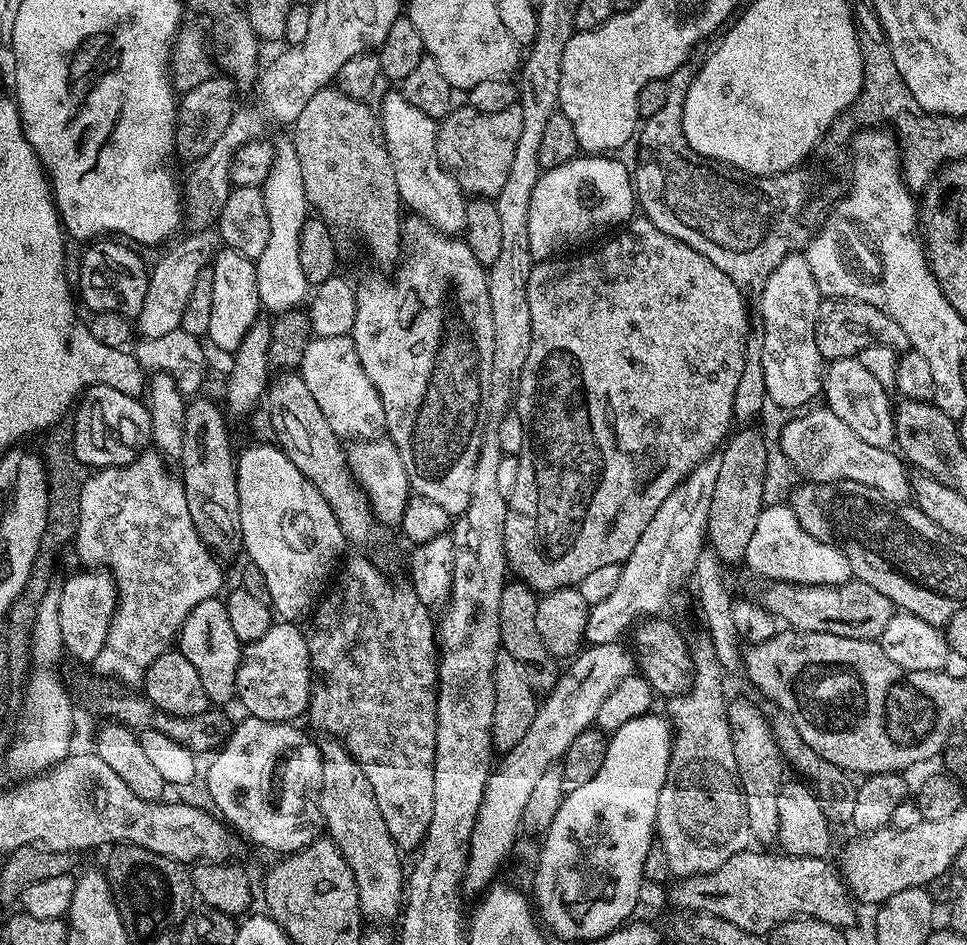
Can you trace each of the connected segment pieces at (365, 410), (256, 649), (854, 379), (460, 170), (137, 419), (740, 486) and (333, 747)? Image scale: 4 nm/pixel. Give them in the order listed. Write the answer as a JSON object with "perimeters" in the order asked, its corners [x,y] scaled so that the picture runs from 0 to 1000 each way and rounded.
{"perimeters":[[[[363,354],[324,357],[313,371],[308,396],[333,433],[347,459],[354,463],[388,465],[398,456],[398,438],[394,421],[370,380]]],[[[302,658],[282,659],[271,675],[251,683],[248,703],[244,707],[243,740],[255,757],[272,762],[302,764],[319,752],[325,712],[323,697],[319,695],[315,670]]],[[[884,376],[861,381],[855,386],[850,419],[851,422],[856,422],[853,423],[854,431],[867,438],[867,442],[871,442],[871,447],[875,447],[875,451],[879,451],[879,455],[891,463],[891,468],[900,468],[900,472],[909,474],[923,469],[925,432],[921,426],[918,429],[919,416]]],[[[537,109],[523,112],[523,116],[511,120],[496,119],[487,112],[468,113],[454,128],[451,137],[451,158],[459,179],[474,193],[476,200],[485,208],[511,210],[519,201],[527,185],[532,167],[532,154],[540,139],[540,116]]],[[[92,406],[86,413],[72,446],[75,449],[75,479],[88,493],[96,491],[94,494],[99,497],[132,491],[142,483],[143,475],[154,469],[157,460],[154,429],[148,422],[109,406]]],[[[769,451],[765,455],[754,460],[744,479],[745,489],[739,492],[741,506],[737,526],[734,527],[730,570],[744,593],[753,599],[761,596],[764,598],[768,594],[771,578],[776,578],[776,568],[784,558],[786,542],[792,537],[789,510],[793,502],[793,476],[789,459],[778,451]]],[[[337,781],[332,784],[333,819],[327,839],[335,876],[366,925],[373,968],[385,976],[411,972],[417,962],[420,923],[416,921],[416,907],[399,874],[385,832],[373,811],[365,803],[353,784]]]]}

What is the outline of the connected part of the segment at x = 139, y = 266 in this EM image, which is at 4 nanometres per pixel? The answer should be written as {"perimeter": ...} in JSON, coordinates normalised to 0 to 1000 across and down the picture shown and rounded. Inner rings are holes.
{"perimeter":[[[100,252],[88,262],[91,263],[86,263],[85,270],[82,272],[83,309],[81,305],[81,313],[82,316],[83,313],[87,316],[91,328],[125,330],[130,335],[144,331],[147,315],[151,313],[153,306],[153,288],[151,279],[149,284],[148,273],[141,268],[144,266],[120,252]]]}

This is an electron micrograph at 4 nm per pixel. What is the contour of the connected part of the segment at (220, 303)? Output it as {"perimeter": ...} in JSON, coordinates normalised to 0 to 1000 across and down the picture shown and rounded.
{"perimeter":[[[235,260],[229,261],[217,276],[219,310],[217,311],[217,345],[214,359],[223,368],[240,375],[267,338],[271,323],[265,309],[265,280],[257,272]]]}

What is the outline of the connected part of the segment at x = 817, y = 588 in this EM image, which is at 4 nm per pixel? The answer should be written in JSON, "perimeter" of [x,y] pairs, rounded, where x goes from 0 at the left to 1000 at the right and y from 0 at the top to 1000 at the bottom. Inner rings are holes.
{"perimeter":[[[879,612],[873,618],[818,618],[812,614],[799,614],[793,621],[784,631],[785,638],[804,657],[811,659],[812,656],[815,659],[812,661],[824,669],[849,669],[867,671],[871,675],[906,677],[925,651],[925,641],[916,629],[884,612]]]}

